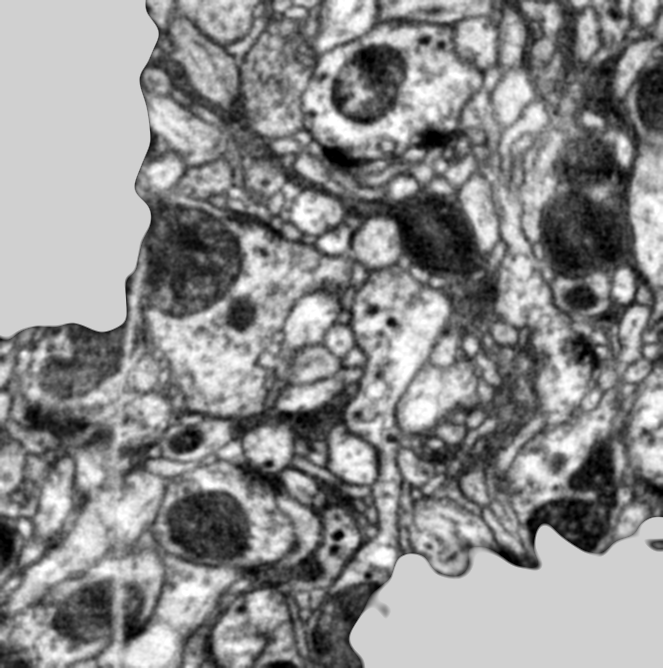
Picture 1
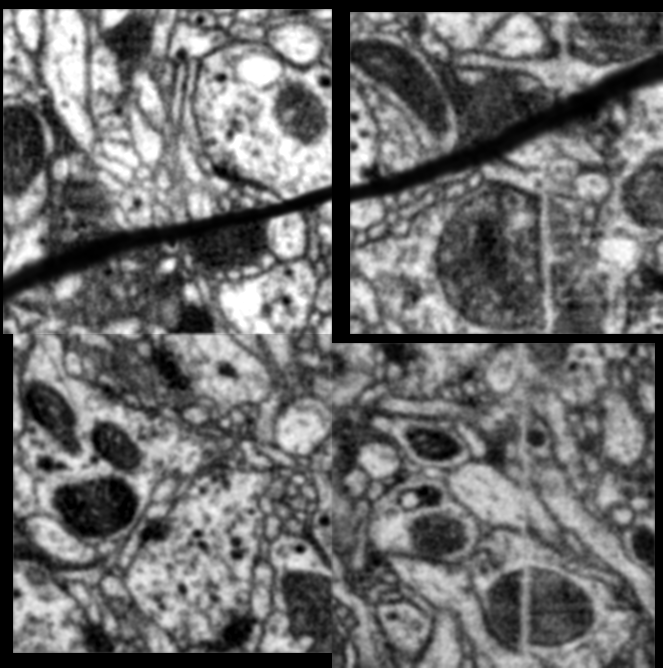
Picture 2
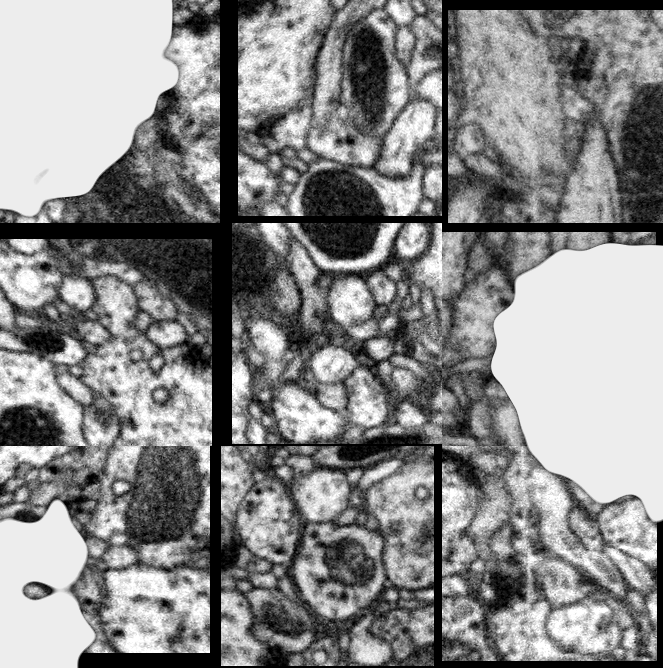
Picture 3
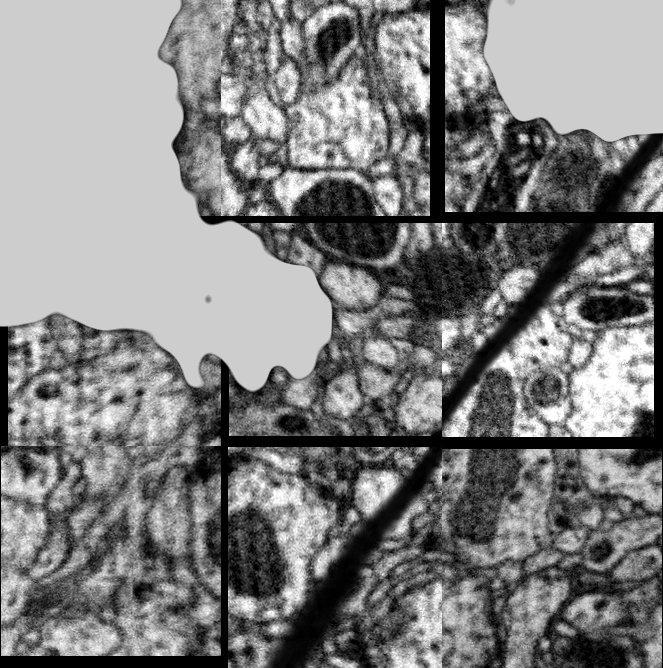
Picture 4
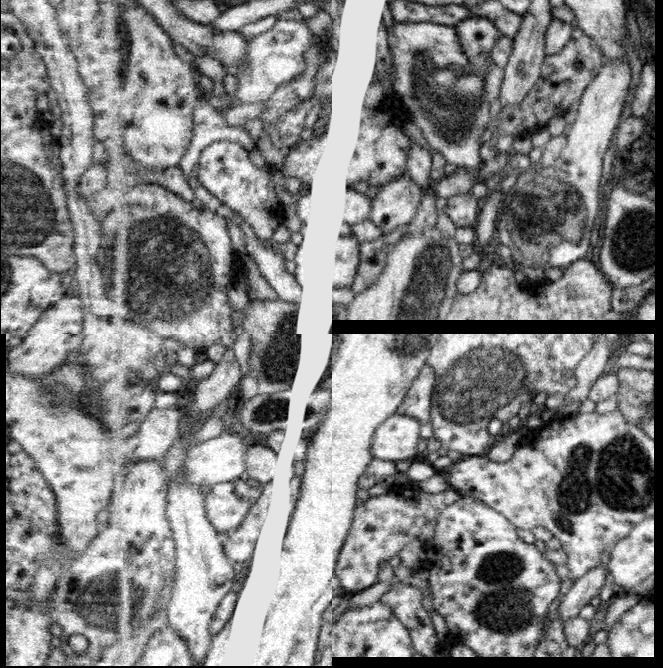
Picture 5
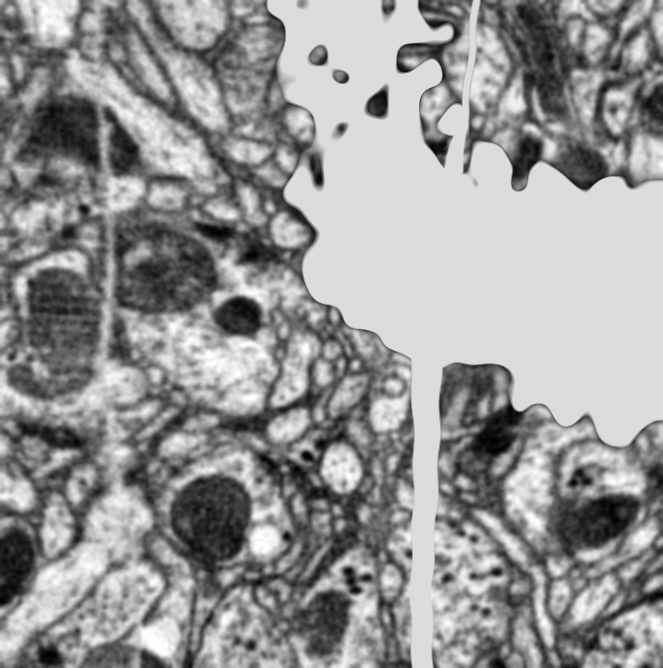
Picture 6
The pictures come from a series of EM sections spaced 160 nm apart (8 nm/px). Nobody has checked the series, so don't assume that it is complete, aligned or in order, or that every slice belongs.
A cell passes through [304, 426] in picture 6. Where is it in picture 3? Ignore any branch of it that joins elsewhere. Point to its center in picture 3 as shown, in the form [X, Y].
[367, 403]

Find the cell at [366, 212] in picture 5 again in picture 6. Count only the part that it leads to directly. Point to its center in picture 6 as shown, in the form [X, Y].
[288, 233]

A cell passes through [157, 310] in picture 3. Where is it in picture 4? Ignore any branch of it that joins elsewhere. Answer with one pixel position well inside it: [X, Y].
[518, 283]

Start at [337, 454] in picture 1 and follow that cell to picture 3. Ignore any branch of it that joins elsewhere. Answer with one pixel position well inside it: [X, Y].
[318, 497]

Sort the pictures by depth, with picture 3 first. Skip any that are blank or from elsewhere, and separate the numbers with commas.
3, 4, 6, 1, 2, 5

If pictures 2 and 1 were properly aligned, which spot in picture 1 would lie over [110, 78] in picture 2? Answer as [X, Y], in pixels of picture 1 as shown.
[566, 40]

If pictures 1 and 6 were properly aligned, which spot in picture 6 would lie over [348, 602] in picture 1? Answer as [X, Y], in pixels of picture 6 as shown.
[322, 604]

